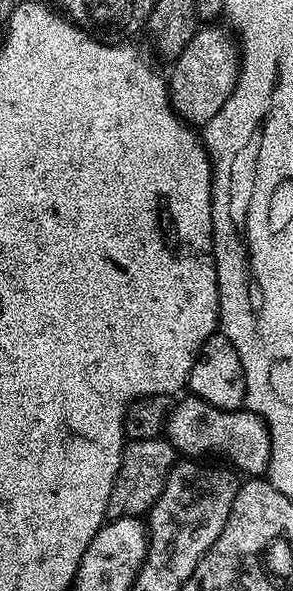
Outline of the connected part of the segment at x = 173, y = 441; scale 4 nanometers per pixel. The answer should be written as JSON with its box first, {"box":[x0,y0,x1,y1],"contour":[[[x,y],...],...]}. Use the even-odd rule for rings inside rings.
{"box":[162,394,272,478],"contour":[[[191,394],[185,395],[185,400],[173,403],[162,429],[167,443],[176,449],[177,453],[188,458],[200,458],[204,451],[213,452],[224,460],[229,460],[231,467],[237,473],[248,478],[260,478],[268,471],[268,463],[272,457],[272,436],[268,426],[254,412],[237,410],[227,412],[221,408],[210,406],[204,400]]]}

